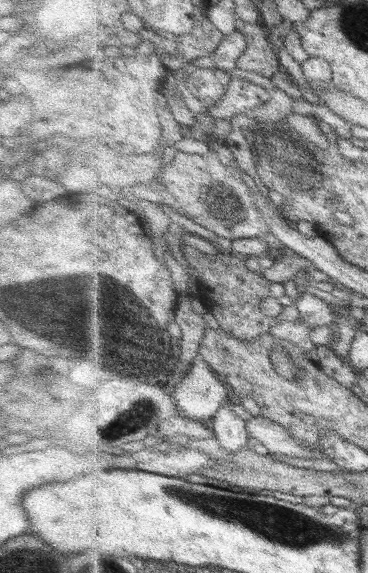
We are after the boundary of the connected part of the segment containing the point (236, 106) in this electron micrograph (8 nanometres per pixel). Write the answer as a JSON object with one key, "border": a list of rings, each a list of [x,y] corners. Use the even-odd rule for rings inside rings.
{"border":[[[245,78],[227,80],[226,95],[213,107],[204,108],[203,113],[213,116],[216,120],[231,122],[237,114],[245,115],[271,100],[271,92],[259,84]]]}

